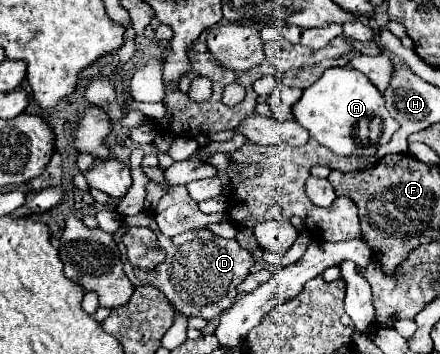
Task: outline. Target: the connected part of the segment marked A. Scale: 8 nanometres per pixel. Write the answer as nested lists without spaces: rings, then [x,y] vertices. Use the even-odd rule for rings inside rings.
[[[350,67],[326,69],[316,83],[304,89],[292,113],[312,139],[338,155],[376,155],[376,149],[388,143],[398,129],[398,121],[390,117],[382,93],[364,73]],[[374,121],[378,121],[378,127],[374,127]]]

